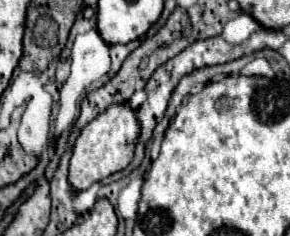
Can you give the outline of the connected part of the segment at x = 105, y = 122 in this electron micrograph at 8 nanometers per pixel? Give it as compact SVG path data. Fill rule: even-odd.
M112 105L104 113L100 113L94 121L90 121L78 135L72 157L70 157L70 167L68 167L68 181L76 191L88 189L92 183L124 169L134 155L136 139L138 139L140 127L136 121L136 113L128 109L126 105Z

